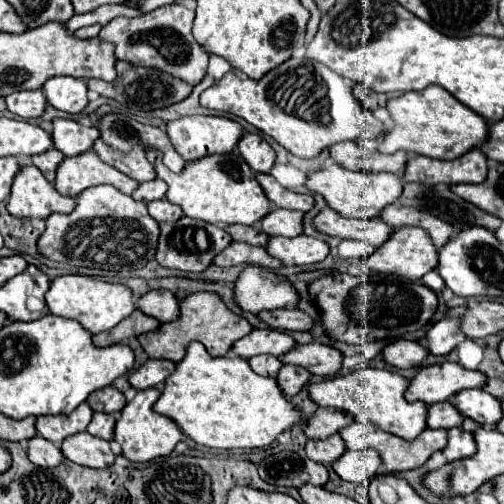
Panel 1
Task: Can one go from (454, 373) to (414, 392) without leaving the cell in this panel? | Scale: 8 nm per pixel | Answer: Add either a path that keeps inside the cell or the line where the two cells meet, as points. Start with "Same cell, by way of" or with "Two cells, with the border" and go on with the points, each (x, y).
Same cell, by way of (437, 383), (419, 389)

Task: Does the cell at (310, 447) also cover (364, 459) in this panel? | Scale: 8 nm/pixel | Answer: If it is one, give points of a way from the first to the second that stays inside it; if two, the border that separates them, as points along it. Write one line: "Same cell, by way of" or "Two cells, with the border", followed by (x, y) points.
Two cells, with the border (332, 465), (332, 463), (335, 462), (335, 460), (338, 460), (346, 452), (346, 449)

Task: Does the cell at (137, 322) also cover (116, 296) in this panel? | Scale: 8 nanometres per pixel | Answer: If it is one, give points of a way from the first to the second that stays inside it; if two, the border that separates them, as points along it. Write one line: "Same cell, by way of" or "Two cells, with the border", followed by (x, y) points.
Two cells, with the border (94, 335), (112, 330), (115, 326), (118, 326), (123, 320), (126, 320), (129, 316), (131, 316), (131, 314), (133, 314), (133, 312), (137, 308)

